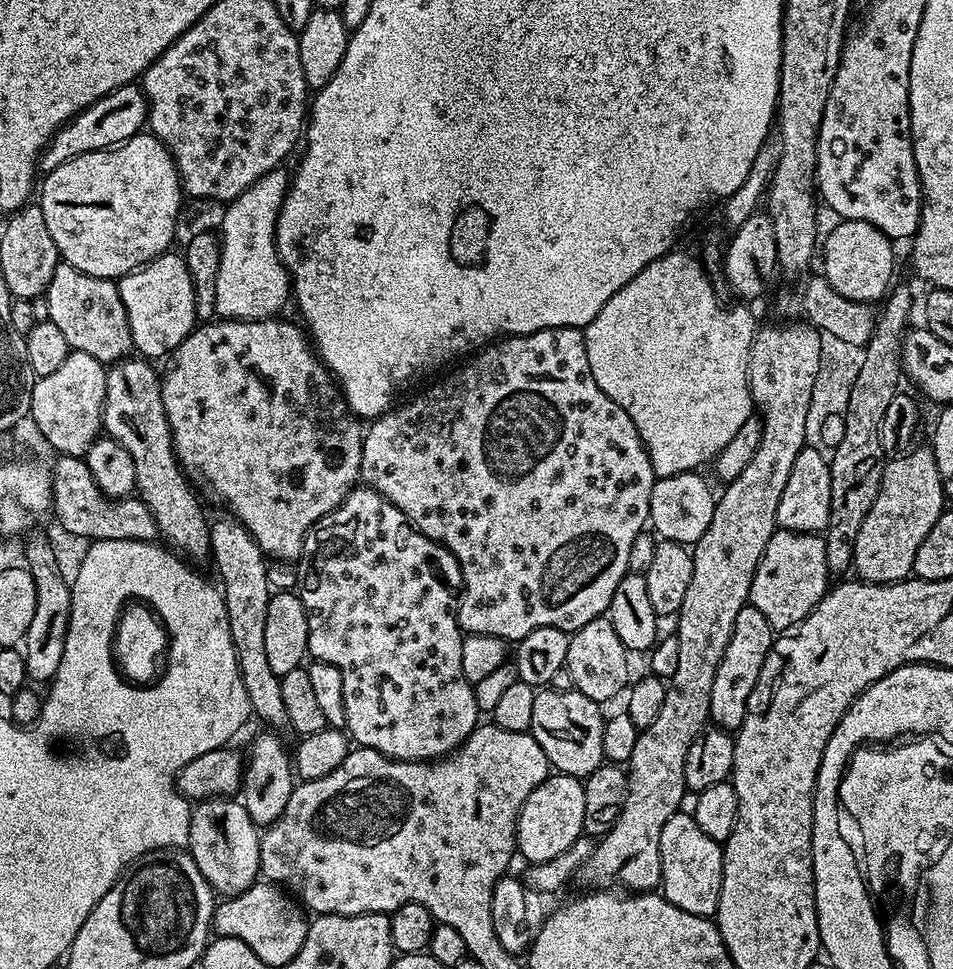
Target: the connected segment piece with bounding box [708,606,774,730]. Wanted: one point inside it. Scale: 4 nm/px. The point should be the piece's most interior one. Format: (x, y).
(752, 638)

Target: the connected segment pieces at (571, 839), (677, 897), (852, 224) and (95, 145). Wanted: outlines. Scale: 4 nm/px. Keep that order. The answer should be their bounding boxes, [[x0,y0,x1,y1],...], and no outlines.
[[516,774,586,865],[660,811,724,916],[822,220,893,301],[38,82,148,173]]

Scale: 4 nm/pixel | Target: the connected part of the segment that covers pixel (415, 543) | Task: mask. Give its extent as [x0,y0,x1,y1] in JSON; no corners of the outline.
[296,486,481,760]

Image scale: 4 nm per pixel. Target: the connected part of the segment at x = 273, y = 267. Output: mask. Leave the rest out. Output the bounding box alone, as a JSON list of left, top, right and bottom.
[217,167,290,320]

